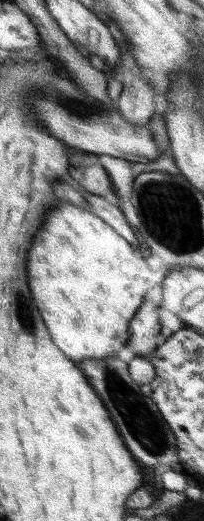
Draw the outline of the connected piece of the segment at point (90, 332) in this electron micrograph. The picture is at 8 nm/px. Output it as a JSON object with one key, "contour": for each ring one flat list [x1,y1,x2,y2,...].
{"contour":[[69,203,51,207,36,233,27,257,27,275,33,301,51,333,51,339,77,364,87,358,103,359,117,355,129,339,129,321,144,303,147,291,162,286,165,273,169,274,173,267,153,271,141,252,97,214]]}

